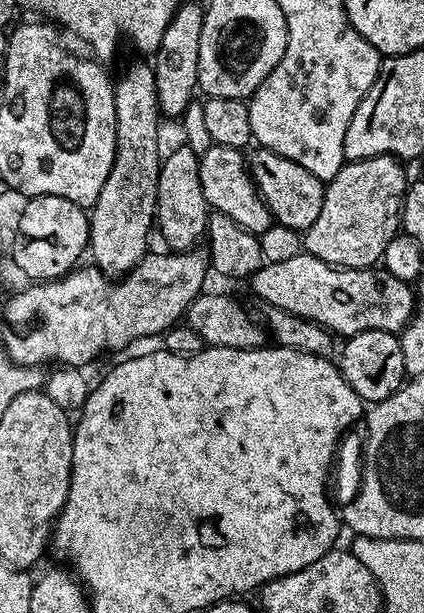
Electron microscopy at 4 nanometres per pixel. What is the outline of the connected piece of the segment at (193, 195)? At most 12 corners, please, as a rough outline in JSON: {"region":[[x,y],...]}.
{"region":[[199,156],[159,165],[157,231],[172,252],[204,238]]}

